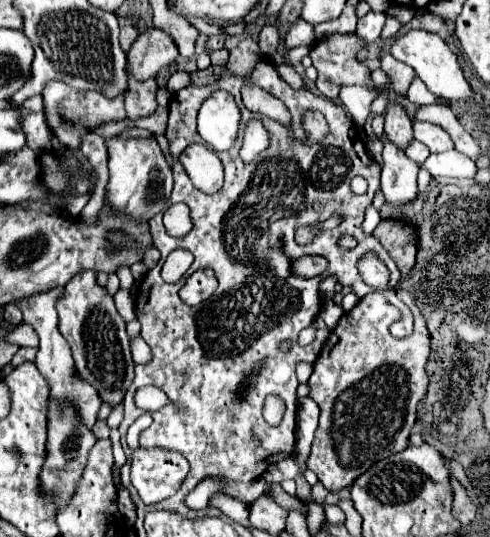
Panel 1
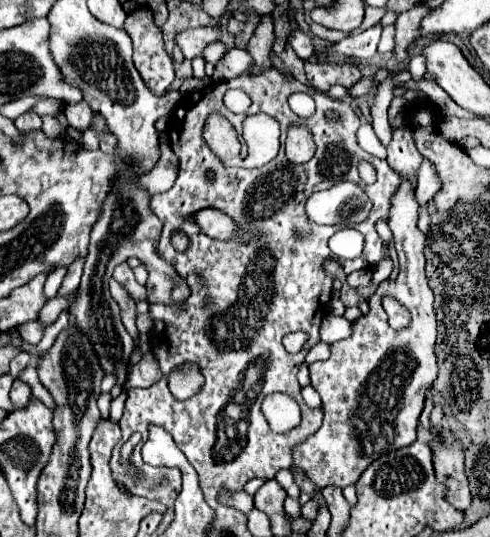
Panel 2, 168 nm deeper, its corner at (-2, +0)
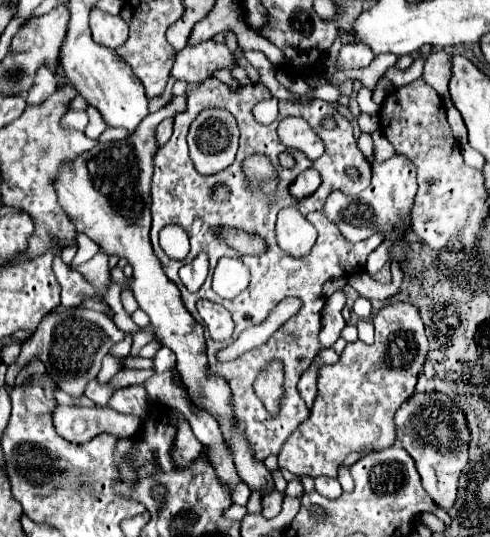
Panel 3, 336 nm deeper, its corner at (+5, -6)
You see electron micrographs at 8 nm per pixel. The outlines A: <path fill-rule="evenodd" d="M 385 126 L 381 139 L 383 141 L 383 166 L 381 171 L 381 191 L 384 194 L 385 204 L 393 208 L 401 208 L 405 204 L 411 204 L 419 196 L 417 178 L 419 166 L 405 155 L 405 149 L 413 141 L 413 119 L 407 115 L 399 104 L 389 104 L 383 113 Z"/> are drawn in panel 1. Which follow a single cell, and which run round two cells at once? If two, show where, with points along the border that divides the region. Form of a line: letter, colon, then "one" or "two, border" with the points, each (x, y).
A: two, border (383, 134), (399, 150), (404, 152)

